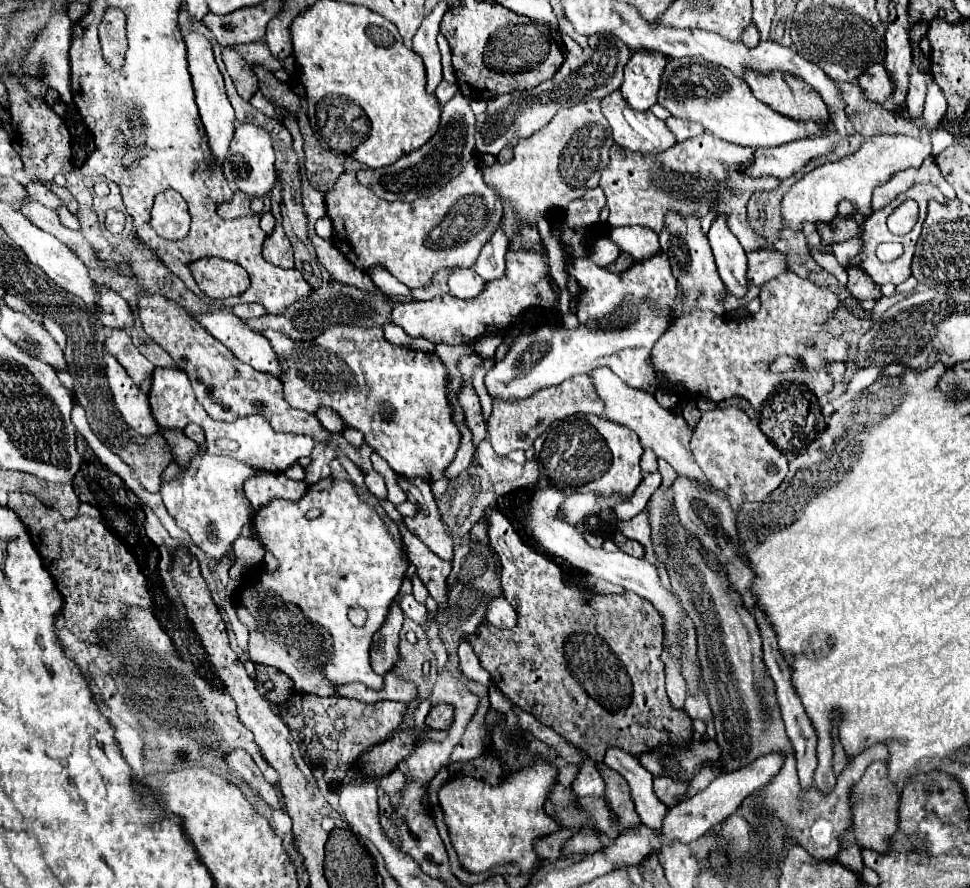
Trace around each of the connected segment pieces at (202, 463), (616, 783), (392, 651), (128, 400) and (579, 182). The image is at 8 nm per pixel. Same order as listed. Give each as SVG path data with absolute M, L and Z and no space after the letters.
M196 452L186 470L180 470L170 482L162 482L160 496L168 514L176 520L178 528L190 534L194 544L202 548L212 560L220 560L232 548L232 542L240 536L240 530L250 522L250 502L242 490L246 478L262 474L234 458L216 456L210 452Z
M596 762L596 768L606 784L606 800L612 808L612 812L618 818L618 824L626 830L626 826L638 826L640 818L634 810L634 802L630 798L630 786L626 786L626 780L616 772L610 770L604 762Z
M405 577L400 592L396 596L386 622L382 624L382 628L374 634L372 638L372 646L370 646L370 662L376 674L383 676L398 662L400 654L398 654L399 632L404 622L404 614L398 606L400 596L412 593L412 582L409 577Z
M106 352L106 376L110 382L110 390L118 410L122 412L124 420L142 436L152 436L158 432L158 424L154 422L148 396L138 390L138 386L128 378L126 370Z
M590 100L562 108L542 130L518 142L514 158L508 164L484 168L484 180L504 202L504 218L500 224L504 232L512 238L518 234L520 220L536 224L536 216L546 216L546 212L556 206L566 208L574 198L582 198L588 188L598 186L612 144L610 124L600 110L600 100Z

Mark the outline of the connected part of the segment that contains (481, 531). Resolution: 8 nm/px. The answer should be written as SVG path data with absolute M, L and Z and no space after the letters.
M482 516L470 530L470 540L472 542L484 542L484 544L490 544L488 540L488 534L486 534L486 516Z

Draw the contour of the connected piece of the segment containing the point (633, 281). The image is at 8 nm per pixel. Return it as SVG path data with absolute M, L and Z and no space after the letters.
M664 252L654 254L652 258L640 260L636 262L632 268L628 268L622 274L610 274L604 268L596 266L590 258L582 258L582 260L572 260L568 266L568 274L574 276L580 284L580 302L578 302L578 320L580 322L588 322L588 320L596 320L602 318L606 314L610 314L612 310L616 310L620 306L622 300L630 300L630 302L642 302L644 298L648 298L654 306L670 306L678 294L676 288L676 278L672 274L670 268L670 260Z

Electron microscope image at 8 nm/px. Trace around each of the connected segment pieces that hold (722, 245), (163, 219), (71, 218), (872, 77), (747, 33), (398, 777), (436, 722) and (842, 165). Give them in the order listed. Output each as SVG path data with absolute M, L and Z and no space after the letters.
M718 216L712 222L712 228L708 232L708 240L716 258L716 266L720 272L720 278L724 280L726 288L734 296L744 296L748 288L746 280L746 252L740 246L738 238L730 232L726 224L726 216Z
M166 190L156 196L152 208L152 228L168 240L182 240L190 230L190 214L184 198L174 192Z
M60 206L60 208L58 208L58 216L60 216L60 222L66 224L68 228L72 228L72 230L80 230L80 222L78 222L78 218L76 218L66 206Z
M884 62L870 66L870 70L866 70L866 74L860 76L860 86L866 92L866 96L878 104L888 102L890 94L894 92L894 84L890 82L890 74L886 74Z
M750 22L750 26L746 26L746 30L742 32L742 42L744 42L746 46L750 46L750 48L758 46L760 38L758 38L758 28L754 26L754 22Z
M394 768L390 774L386 774L386 776L380 778L380 786L388 794L394 794L394 796L400 796L400 792L404 790L404 786L408 786L408 782L410 782L408 776L402 770L398 770L398 768Z
M448 704L432 706L430 714L426 716L426 724L430 730L448 730L454 720L454 708Z
M878 134L866 138L856 154L850 154L836 162L826 162L802 180L798 180L782 200L782 220L794 230L802 230L802 222L832 222L838 214L838 202L848 198L862 216L872 214L872 190L886 184L898 170L912 166L922 166L922 162L932 156L932 144L920 138L902 136L902 134Z

